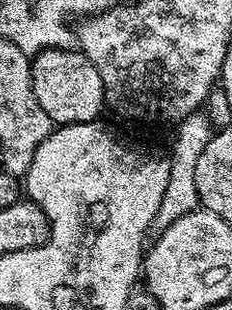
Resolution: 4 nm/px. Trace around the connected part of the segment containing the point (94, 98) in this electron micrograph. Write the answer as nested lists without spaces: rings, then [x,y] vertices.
[[[43,48],[30,61],[32,90],[36,94],[36,102],[40,102],[44,114],[48,114],[48,118],[58,126],[86,124],[95,119],[94,112],[103,111],[104,108],[100,74],[96,74],[94,67],[86,63],[85,56],[70,54],[69,49]]]

